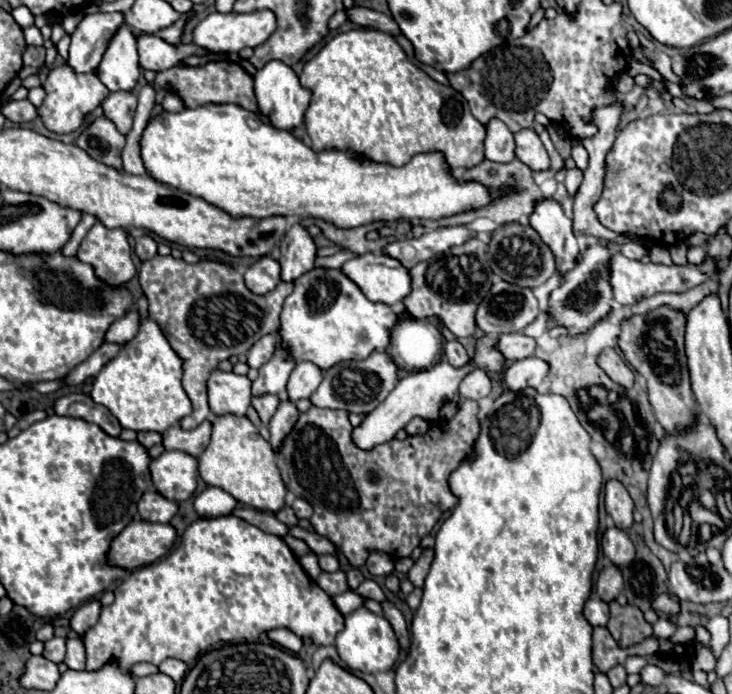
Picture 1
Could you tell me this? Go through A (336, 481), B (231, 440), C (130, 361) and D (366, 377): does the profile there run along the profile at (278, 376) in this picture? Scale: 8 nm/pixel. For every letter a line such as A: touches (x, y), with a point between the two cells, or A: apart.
A: apart
B: apart
C: apart
D: apart

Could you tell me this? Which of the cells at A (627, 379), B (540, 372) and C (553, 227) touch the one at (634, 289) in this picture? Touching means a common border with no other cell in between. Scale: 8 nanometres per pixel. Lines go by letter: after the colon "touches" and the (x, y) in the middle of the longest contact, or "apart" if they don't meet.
A: apart
B: apart
C: apart

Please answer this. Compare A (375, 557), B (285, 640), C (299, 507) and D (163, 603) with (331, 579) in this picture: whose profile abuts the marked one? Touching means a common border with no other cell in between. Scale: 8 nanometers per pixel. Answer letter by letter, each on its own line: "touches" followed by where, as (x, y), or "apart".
A: apart
B: apart
C: apart
D: touches (322, 588)

